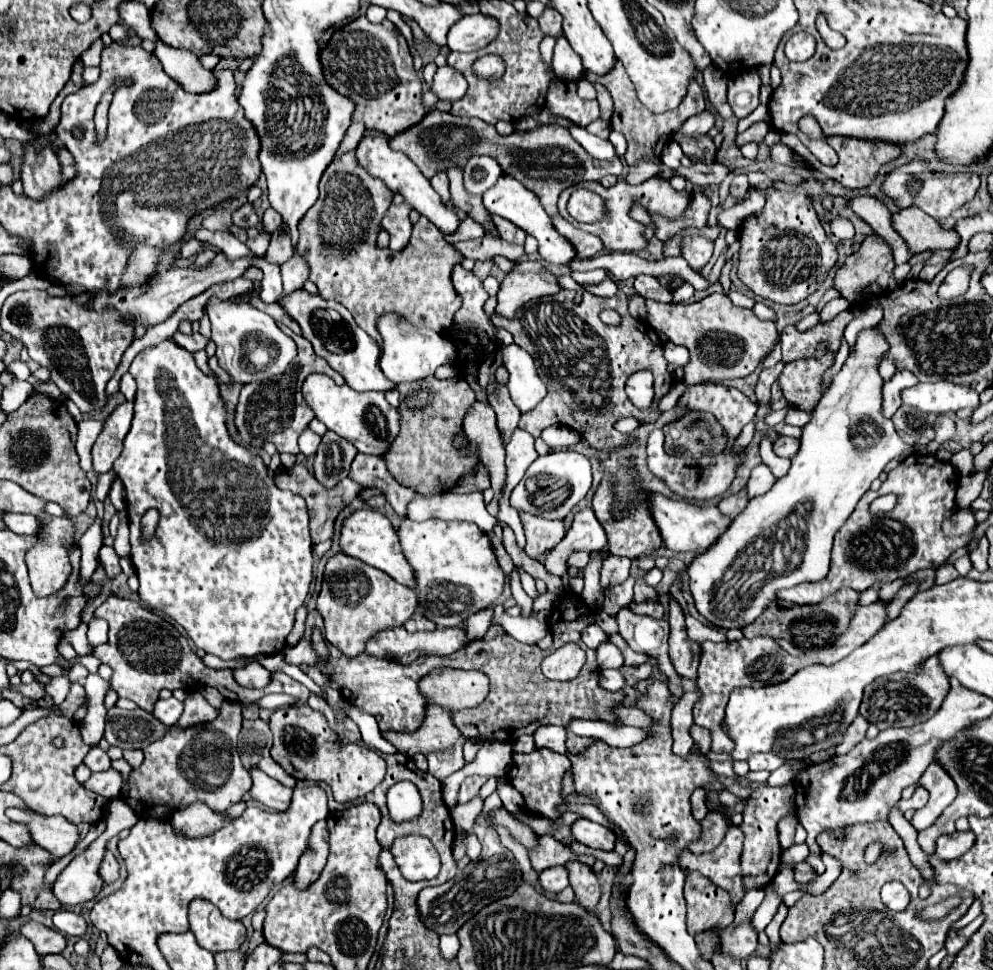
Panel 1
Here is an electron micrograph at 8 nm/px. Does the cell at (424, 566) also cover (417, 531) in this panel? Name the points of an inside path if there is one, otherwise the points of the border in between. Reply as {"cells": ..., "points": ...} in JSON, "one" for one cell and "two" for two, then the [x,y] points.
{"cells":"one","points":[[416,549]]}

